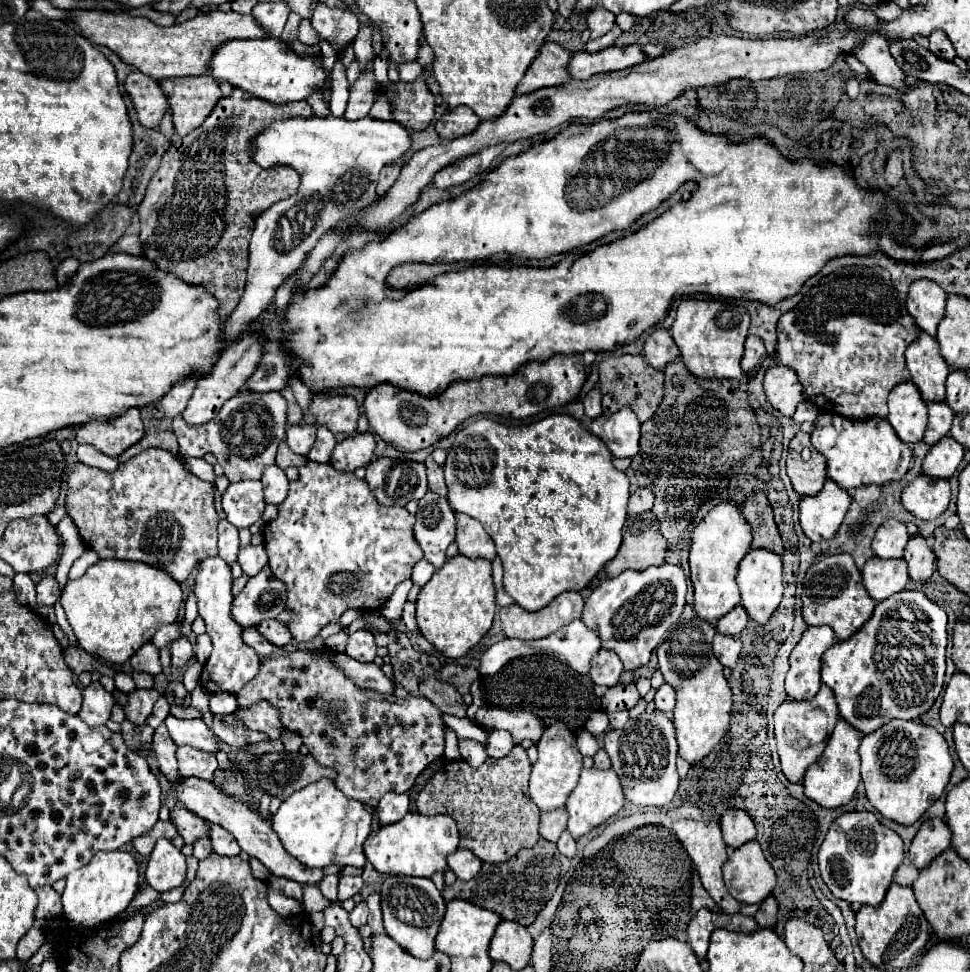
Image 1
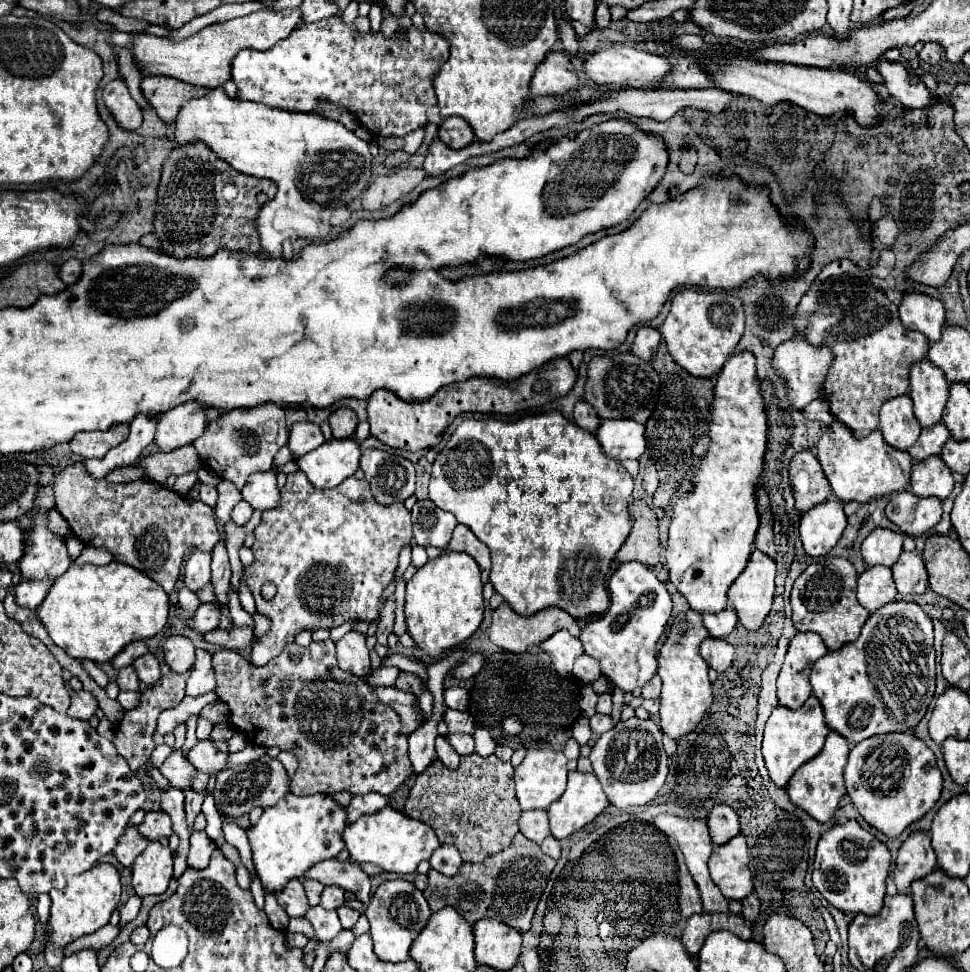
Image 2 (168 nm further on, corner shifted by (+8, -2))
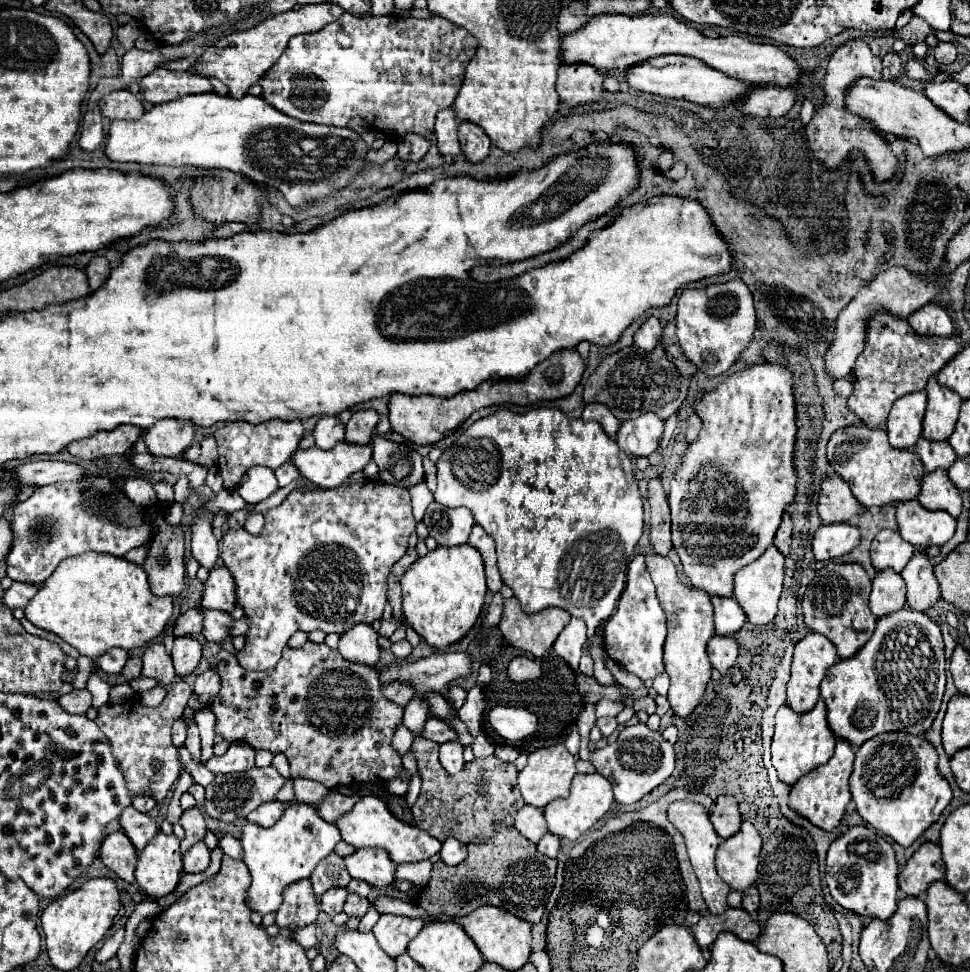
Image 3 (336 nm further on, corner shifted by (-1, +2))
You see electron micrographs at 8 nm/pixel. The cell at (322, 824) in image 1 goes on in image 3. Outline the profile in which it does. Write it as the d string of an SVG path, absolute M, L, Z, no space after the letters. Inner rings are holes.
M293 804L285 810L281 820L271 828L259 828L255 824L245 824L241 832L241 850L243 850L243 864L249 868L251 886L245 894L245 900L253 912L261 916L269 912L277 912L281 906L281 894L285 886L309 878L313 868L327 858L335 844L341 840L337 826L325 822L315 806L311 804Z

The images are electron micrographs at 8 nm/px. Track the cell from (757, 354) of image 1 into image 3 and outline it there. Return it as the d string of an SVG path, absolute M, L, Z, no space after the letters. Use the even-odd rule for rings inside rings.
M763 362L727 376L715 390L705 392L693 402L701 418L701 430L697 440L687 446L671 478L671 534L685 576L709 596L733 596L733 576L773 544L781 518L795 500L797 474L793 452L797 426L793 382L795 378L785 366Z

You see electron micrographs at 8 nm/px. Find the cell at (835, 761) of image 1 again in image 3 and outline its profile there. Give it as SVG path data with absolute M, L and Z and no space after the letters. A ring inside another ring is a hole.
M839 740L835 746L835 754L831 756L831 760L825 766L815 768L807 776L799 778L799 782L795 786L791 786L791 794L789 794L789 802L787 802L789 808L795 810L797 814L801 814L803 818L811 820L821 830L829 832L835 826L839 826L839 822L845 814L845 806L851 800L849 776L853 772L853 760L855 760L853 746L849 746L845 740Z

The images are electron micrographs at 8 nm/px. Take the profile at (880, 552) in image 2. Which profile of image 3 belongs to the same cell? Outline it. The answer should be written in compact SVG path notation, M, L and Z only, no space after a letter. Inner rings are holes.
M881 530L871 544L871 564L875 570L893 568L895 572L901 572L913 554L915 546L907 544L899 532L893 530Z

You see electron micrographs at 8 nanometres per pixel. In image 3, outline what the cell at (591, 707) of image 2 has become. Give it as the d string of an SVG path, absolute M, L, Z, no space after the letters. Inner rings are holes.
M599 700L599 702L597 702L597 710L595 710L595 714L597 714L597 718L601 718L601 716L617 716L623 708L625 708L625 706L623 706L621 702Z

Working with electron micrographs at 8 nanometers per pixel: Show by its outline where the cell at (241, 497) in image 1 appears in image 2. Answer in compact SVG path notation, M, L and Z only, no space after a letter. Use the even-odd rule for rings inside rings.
M202 484L202 488L200 488L200 500L206 502L206 504L210 504L210 506L216 506L216 500L218 500L216 488Z

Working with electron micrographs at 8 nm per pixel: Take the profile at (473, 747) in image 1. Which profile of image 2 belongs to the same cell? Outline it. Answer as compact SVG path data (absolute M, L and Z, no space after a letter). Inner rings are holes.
M438 736L436 738L436 752L438 752L438 758L442 760L444 766L448 768L458 768L460 764L460 754L454 752L454 748L448 744L448 738L446 736Z

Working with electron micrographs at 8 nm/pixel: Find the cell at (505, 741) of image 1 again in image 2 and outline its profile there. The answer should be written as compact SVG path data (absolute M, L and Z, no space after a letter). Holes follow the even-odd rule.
M448 732L446 736L458 754L462 754L462 756L474 754L474 738L470 734L450 734Z

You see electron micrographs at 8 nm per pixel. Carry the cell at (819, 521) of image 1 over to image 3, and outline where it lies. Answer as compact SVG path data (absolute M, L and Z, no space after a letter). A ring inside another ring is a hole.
M823 524L813 536L813 554L817 560L829 562L849 554L859 540L859 528L853 524Z

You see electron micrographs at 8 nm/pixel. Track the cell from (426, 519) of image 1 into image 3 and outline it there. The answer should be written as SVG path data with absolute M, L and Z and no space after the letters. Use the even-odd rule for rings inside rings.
M431 502L423 522L427 524L429 536L437 540L439 546L461 546L469 540L469 532L475 526L469 508L447 508L443 504Z

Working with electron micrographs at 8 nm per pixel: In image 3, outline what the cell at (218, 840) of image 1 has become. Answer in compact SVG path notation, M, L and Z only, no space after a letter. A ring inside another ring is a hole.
M197 842L191 850L187 850L183 854L183 870L187 874L203 872L209 866L209 856L211 856L211 852L207 850L205 842Z

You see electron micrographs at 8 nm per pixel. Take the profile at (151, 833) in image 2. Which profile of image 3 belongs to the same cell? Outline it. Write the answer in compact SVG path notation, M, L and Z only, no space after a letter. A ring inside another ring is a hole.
M133 806L125 808L125 812L121 812L119 824L121 824L123 832L129 836L131 844L137 848L137 854L141 854L143 848L147 846L147 842L159 832L155 820L143 812L137 812Z

